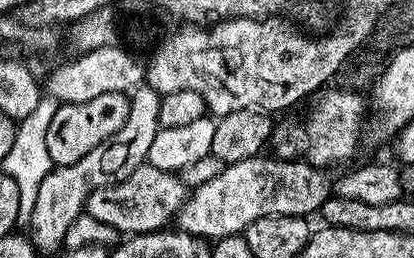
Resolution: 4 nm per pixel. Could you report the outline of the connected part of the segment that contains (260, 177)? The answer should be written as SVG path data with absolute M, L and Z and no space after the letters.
M259 156L231 162L220 176L208 184L193 187L185 204L178 209L177 229L197 238L217 240L245 231L252 220L264 216L317 215L323 204L332 196L331 179L326 179L321 169L306 160L287 160L273 156Z

